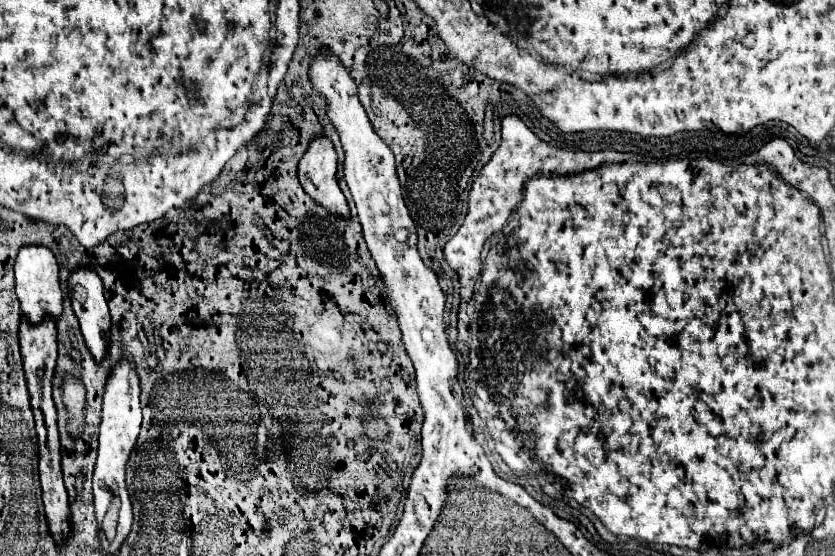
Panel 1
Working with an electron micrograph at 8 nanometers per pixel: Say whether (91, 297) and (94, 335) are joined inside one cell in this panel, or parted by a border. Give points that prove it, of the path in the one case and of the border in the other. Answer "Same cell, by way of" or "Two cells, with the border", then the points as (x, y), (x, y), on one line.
Same cell, by way of (93, 316)

